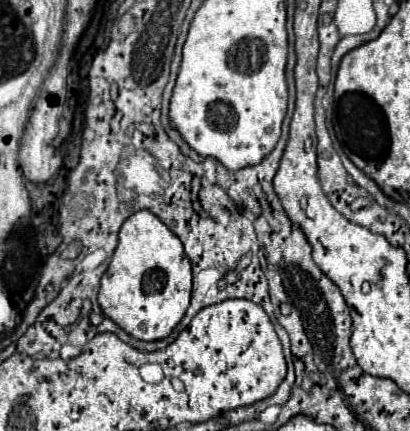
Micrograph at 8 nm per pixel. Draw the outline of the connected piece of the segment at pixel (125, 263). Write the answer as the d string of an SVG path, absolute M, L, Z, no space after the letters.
M141 209L125 219L119 231L119 243L113 253L113 259L101 277L99 289L99 305L103 313L115 321L123 331L141 339L141 341L157 341L167 337L173 327L183 319L191 297L191 261L185 255L181 239L153 213Z

